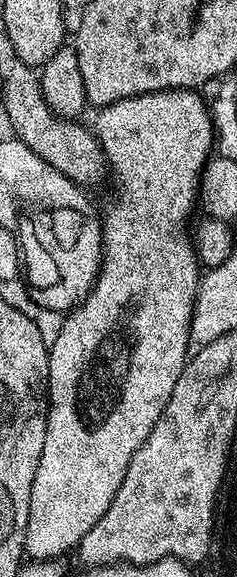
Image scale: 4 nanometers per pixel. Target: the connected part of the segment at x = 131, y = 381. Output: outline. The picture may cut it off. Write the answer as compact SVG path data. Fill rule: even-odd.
M191 88L188 90L157 90L151 94L141 94L140 96L132 96L125 98L119 102L113 102L110 106L101 107L97 111L98 126L96 125L96 133L98 142L102 146L102 151L106 157L106 165L109 173L114 174L114 186L118 191L114 194L114 199L106 206L106 214L101 215L102 219L102 264L98 272L98 279L94 282L94 287L88 292L79 306L75 306L73 310L69 311L62 319L62 327L60 328L60 336L56 336L56 344L49 346L50 351L50 393L48 395L48 409L46 412L46 435L44 436L44 452L40 452L40 464L36 468L36 480L32 480L32 496L30 497L30 507L28 508L28 528L26 529L26 545L24 547L25 553L34 560L58 560L77 547L78 542L83 536L92 528L92 524L96 524L96 520L100 520L100 516L104 516L104 512L108 512L108 504L112 504L112 500L116 496L116 492L120 492L120 484L124 484L124 472L128 472L128 464L132 464L132 456L136 456L138 449L144 444L144 440L148 440L148 432L152 432L152 428L156 424L156 420L160 420L160 412L164 412L164 408L168 404L168 400L172 396L172 388L176 388L176 380L180 380L182 369L186 366L188 361L188 351L190 350L190 321L194 315L194 301L198 299L198 284L200 281L200 263L198 260L198 252L195 243L192 241L192 234L186 231L186 225L190 222L190 217L194 214L194 206L199 205L200 202L200 179L202 171L205 170L207 161L212 156L212 151L216 146L216 131L214 128L214 119L212 117L211 107L208 102L198 95L197 89Z

